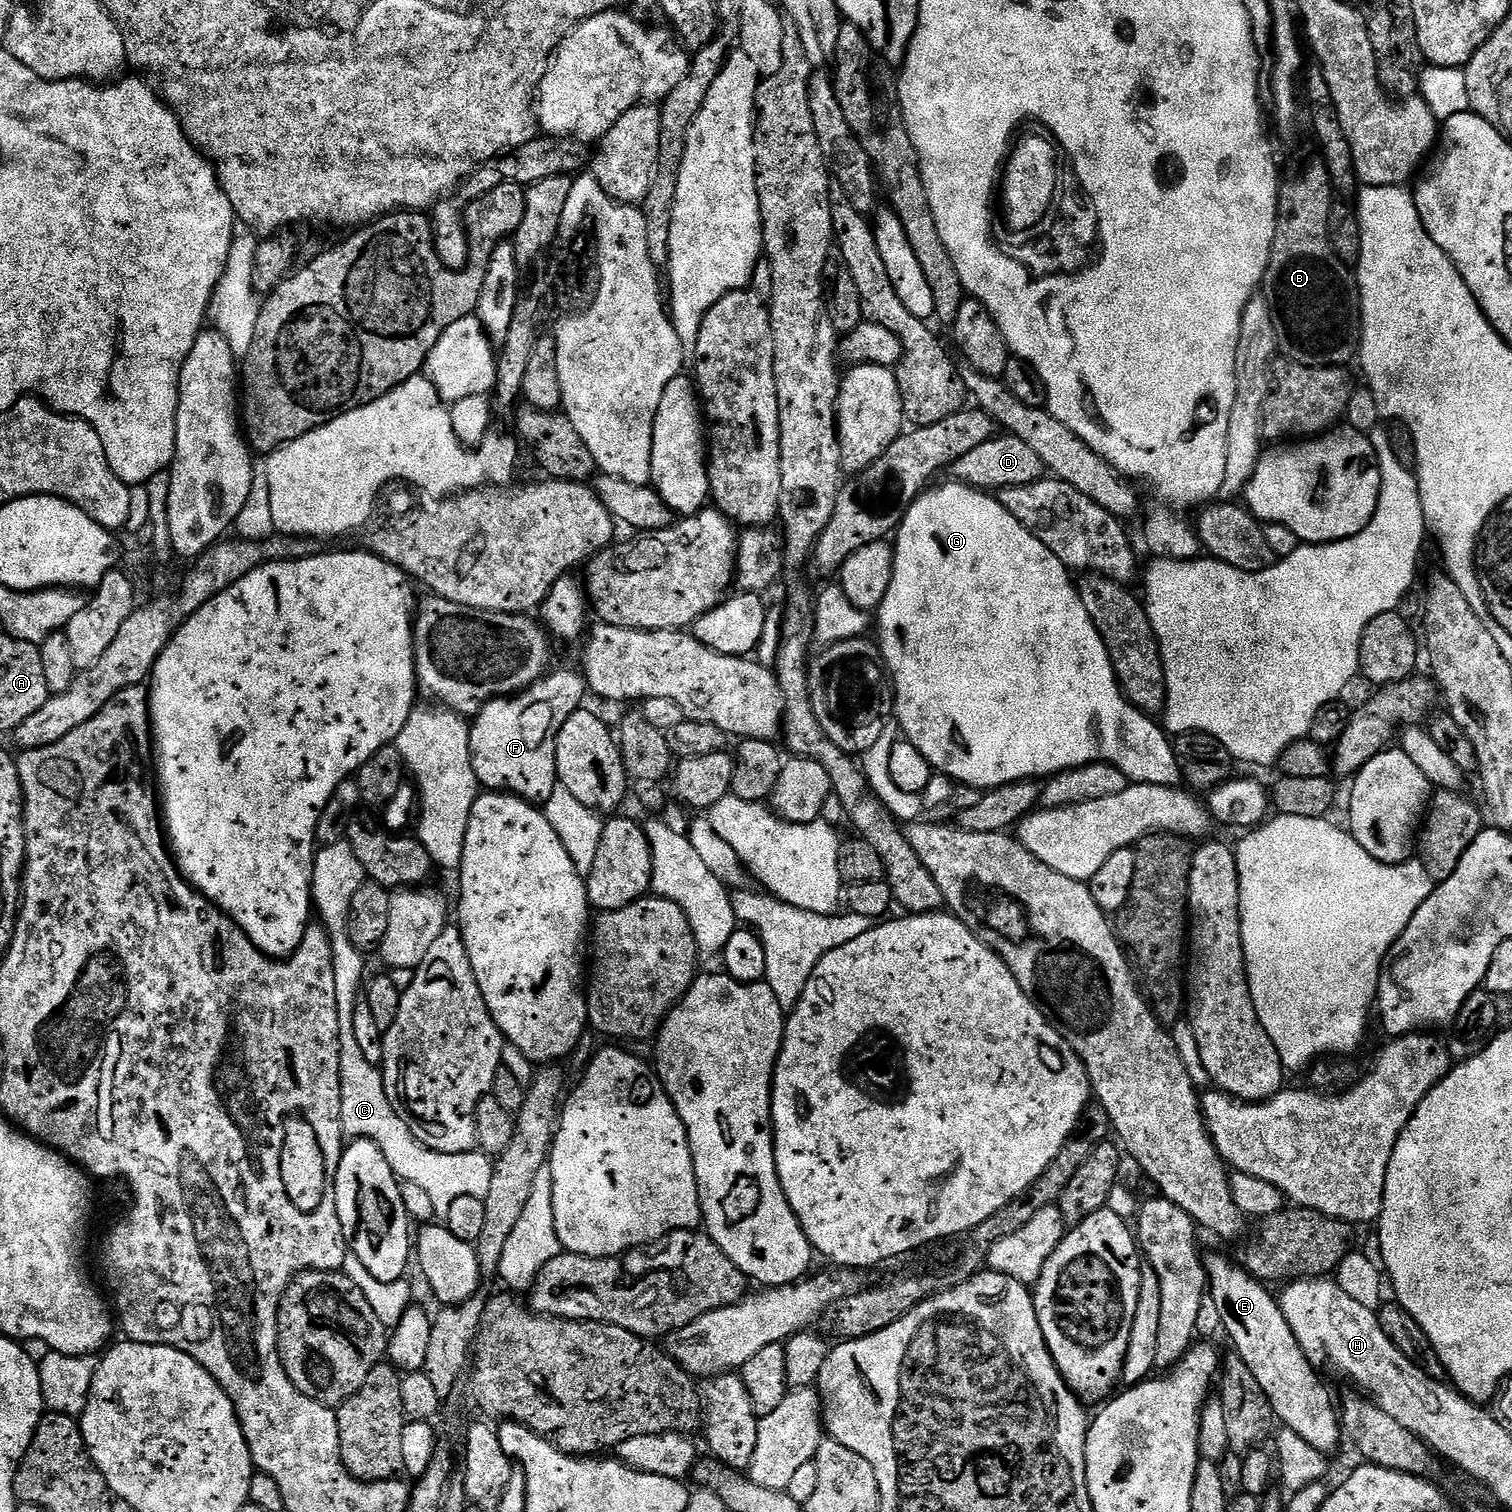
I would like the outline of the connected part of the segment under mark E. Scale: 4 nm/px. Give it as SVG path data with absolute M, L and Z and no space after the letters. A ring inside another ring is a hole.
M1205 1255L1204 1268L1208 1271L1211 1307L1212 1304L1216 1307L1216 1316L1220 1319L1221 1326L1228 1331L1229 1338L1232 1339L1231 1347L1240 1355L1242 1362L1250 1366L1254 1378L1258 1378L1258 1386L1262 1386L1270 1402L1273 1417L1279 1423L1281 1420L1284 1428L1292 1428L1294 1434L1310 1442L1310 1446L1314 1446L1319 1452L1332 1454L1340 1444L1340 1436L1342 1437L1342 1421L1338 1415L1337 1405L1332 1405L1332 1396L1328 1393L1327 1386L1320 1381L1319 1374L1316 1373L1319 1372L1317 1365L1308 1361L1298 1338L1294 1338L1294 1330L1290 1330L1282 1314L1279 1299L1275 1295L1271 1296L1264 1289L1267 1287L1243 1267L1235 1268L1234 1265L1228 1264L1224 1256Z

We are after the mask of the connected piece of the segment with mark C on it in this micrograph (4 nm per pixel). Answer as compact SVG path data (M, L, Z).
M341 842L339 844L325 844L315 853L312 861L312 902L315 915L319 923L324 925L330 934L330 942L334 950L334 990L338 990L338 1018L340 1019L340 1081L342 1082L342 1126L344 1135L348 1138L369 1140L382 1150L386 1162L390 1162L390 1170L403 1182L414 1182L426 1193L434 1205L437 1217L447 1218L450 1214L450 1206L458 1198L474 1198L484 1200L486 1194L490 1194L490 1178L492 1177L493 1161L484 1152L473 1150L462 1154L442 1154L438 1150L430 1150L414 1134L410 1134L410 1128L394 1110L390 1098L386 1094L384 1085L384 1073L377 1065L366 1062L362 1055L362 1049L354 1039L354 1010L356 1004L362 1000L362 985L365 983L364 960L365 953L360 952L350 942L350 902L354 902L354 894L366 882L362 862L358 862L358 854L354 854L351 844Z

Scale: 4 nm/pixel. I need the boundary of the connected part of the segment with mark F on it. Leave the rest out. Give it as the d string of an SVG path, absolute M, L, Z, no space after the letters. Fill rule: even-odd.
M560 668L549 671L541 680L531 684L529 688L515 696L497 698L484 705L481 712L477 712L471 721L468 733L470 734L470 754L477 781L485 789L493 792L507 792L520 796L529 802L545 802L551 792L558 785L556 778L556 743L558 734L570 718L585 703L586 681L579 671L572 668Z

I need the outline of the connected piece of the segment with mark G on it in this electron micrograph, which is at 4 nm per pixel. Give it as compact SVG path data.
M959 482L947 483L942 485L941 488L932 486L921 492L917 500L904 513L904 518L900 521L899 529L894 536L894 570L892 571L890 590L886 590L886 598L881 602L878 609L878 615L880 615L880 622L878 618L878 628L880 624L880 636L878 635L880 654L884 656L885 662L888 663L888 671L892 677L894 716L896 712L896 720L900 723L901 729L899 728L899 731L902 733L903 739L909 740L918 750L918 754L922 754L922 758L926 758L926 762L930 762L930 766L937 773L948 776L957 785L968 784L971 788L981 790L1000 788L1003 784L1013 784L1019 780L1036 780L1041 778L1040 776L1051 778L1058 772L1065 772L1071 768L1084 768L1088 764L1113 764L1118 770L1122 770L1122 774L1126 774L1126 778L1132 784L1153 784L1154 786L1166 786L1167 788L1179 785L1182 777L1178 770L1178 758L1172 749L1173 741L1170 739L1169 733L1157 721L1156 725L1152 721L1155 719L1151 715L1141 712L1135 704L1128 703L1127 696L1120 689L1120 682L1116 678L1114 666L1110 662L1110 654L1106 650L1094 622L1090 622L1090 614L1086 614L1086 606L1082 606L1079 587L1074 583L1074 580L1072 584L1071 578L1068 577L1071 576L1070 569L1045 544L1038 542L1038 538L1034 538L1034 534L1030 534L1030 530L1026 530L1026 526L1022 526L1022 522L1018 522L1018 518L1014 518L1014 514L1010 514L1010 510L1003 508L995 495L978 488L969 488L968 485Z

